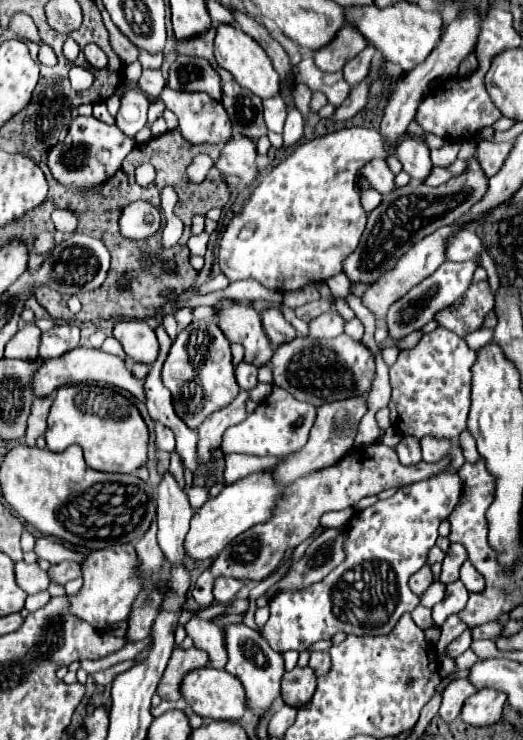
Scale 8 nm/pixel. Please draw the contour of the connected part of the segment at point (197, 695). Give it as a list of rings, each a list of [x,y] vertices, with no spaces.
[[[211,666],[199,668],[189,672],[183,678],[181,692],[185,702],[191,706],[195,714],[201,718],[211,718],[211,720],[239,720],[249,708],[245,708],[245,690],[241,688],[241,682],[235,676],[229,676],[225,670],[217,670]]]

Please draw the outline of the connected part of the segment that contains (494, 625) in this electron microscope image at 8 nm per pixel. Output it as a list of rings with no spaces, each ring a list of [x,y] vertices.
[[[495,620],[495,622],[489,622],[489,624],[485,624],[485,626],[475,626],[475,628],[471,630],[471,636],[473,636],[473,640],[481,640],[481,638],[491,638],[491,640],[495,640],[501,632],[503,632],[503,624],[499,624],[499,622]]]

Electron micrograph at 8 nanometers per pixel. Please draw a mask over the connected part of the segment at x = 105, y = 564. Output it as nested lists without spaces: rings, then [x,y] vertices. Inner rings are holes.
[[[113,544],[103,550],[93,550],[81,564],[81,570],[85,584],[75,596],[69,596],[71,612],[77,618],[87,620],[97,630],[105,630],[115,622],[127,620],[129,608],[141,590],[141,578],[137,578],[137,554],[133,544]]]

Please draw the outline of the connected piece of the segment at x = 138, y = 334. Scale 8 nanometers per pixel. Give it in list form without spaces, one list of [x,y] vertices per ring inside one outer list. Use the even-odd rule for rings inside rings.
[[[145,320],[119,322],[113,336],[123,344],[127,358],[141,364],[153,364],[153,360],[157,360],[159,342],[153,328]]]

